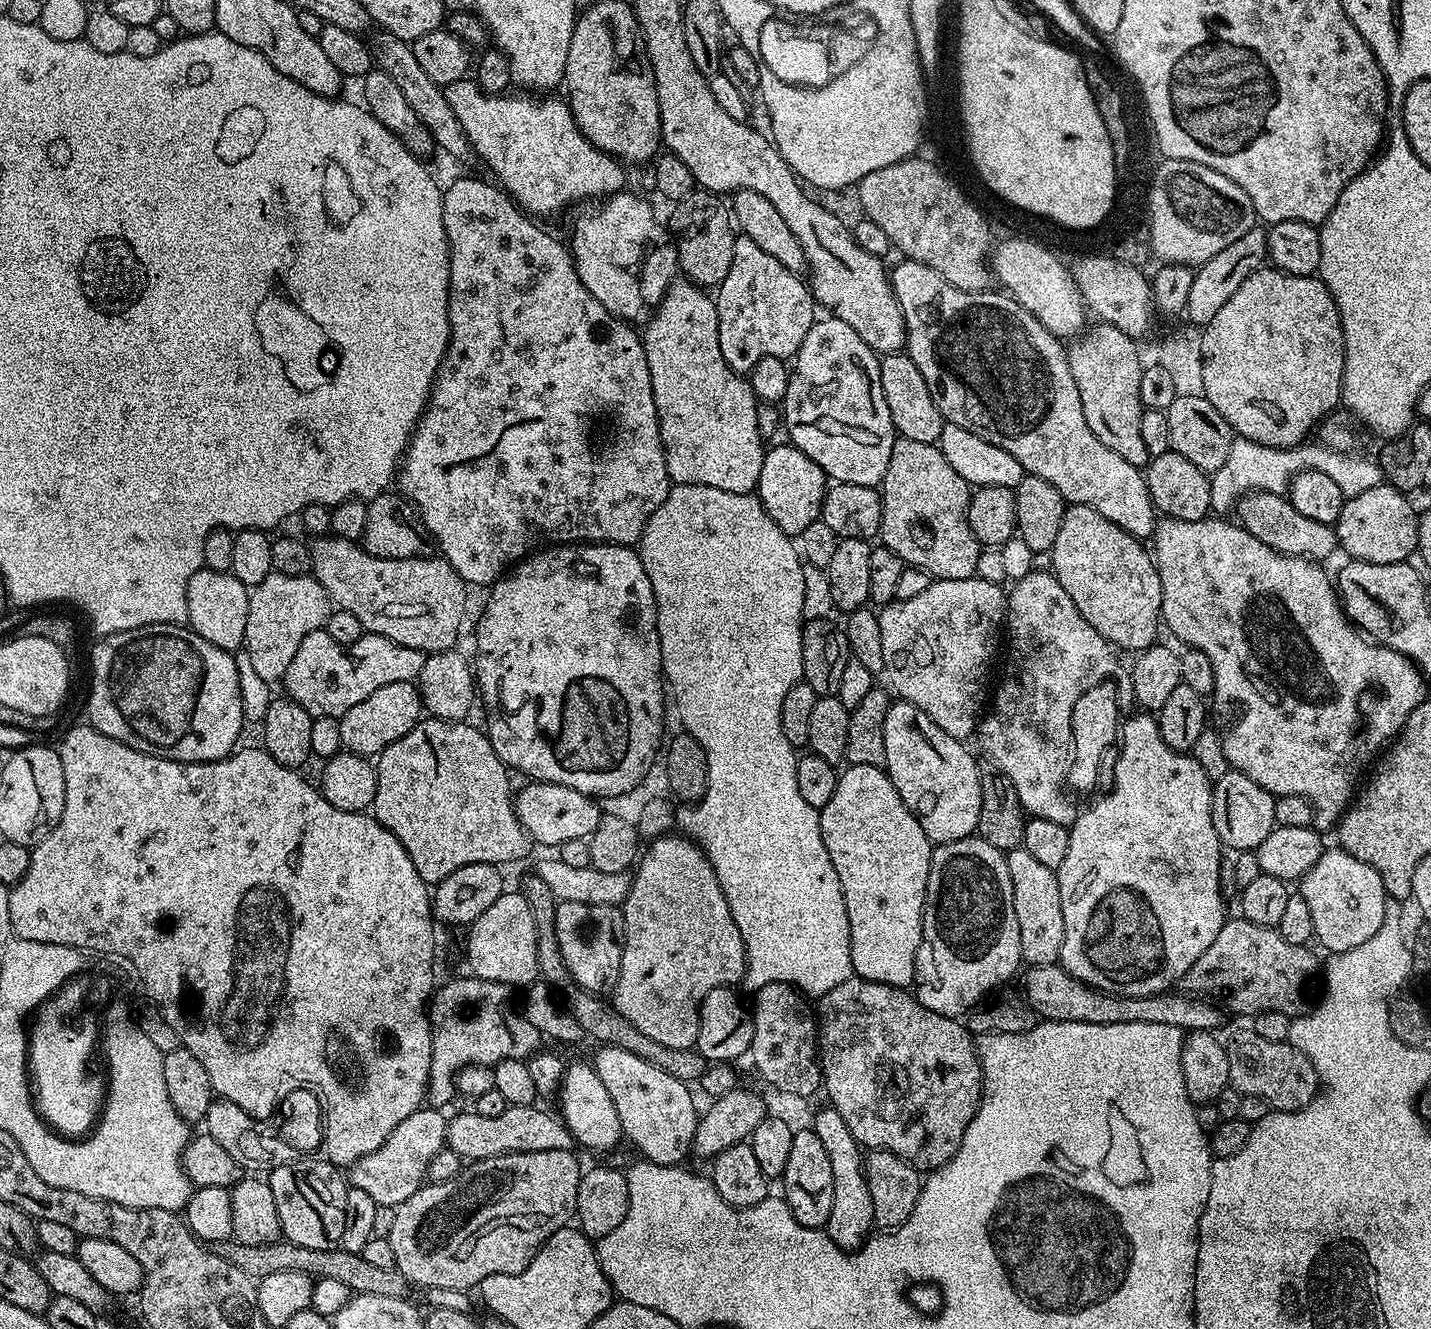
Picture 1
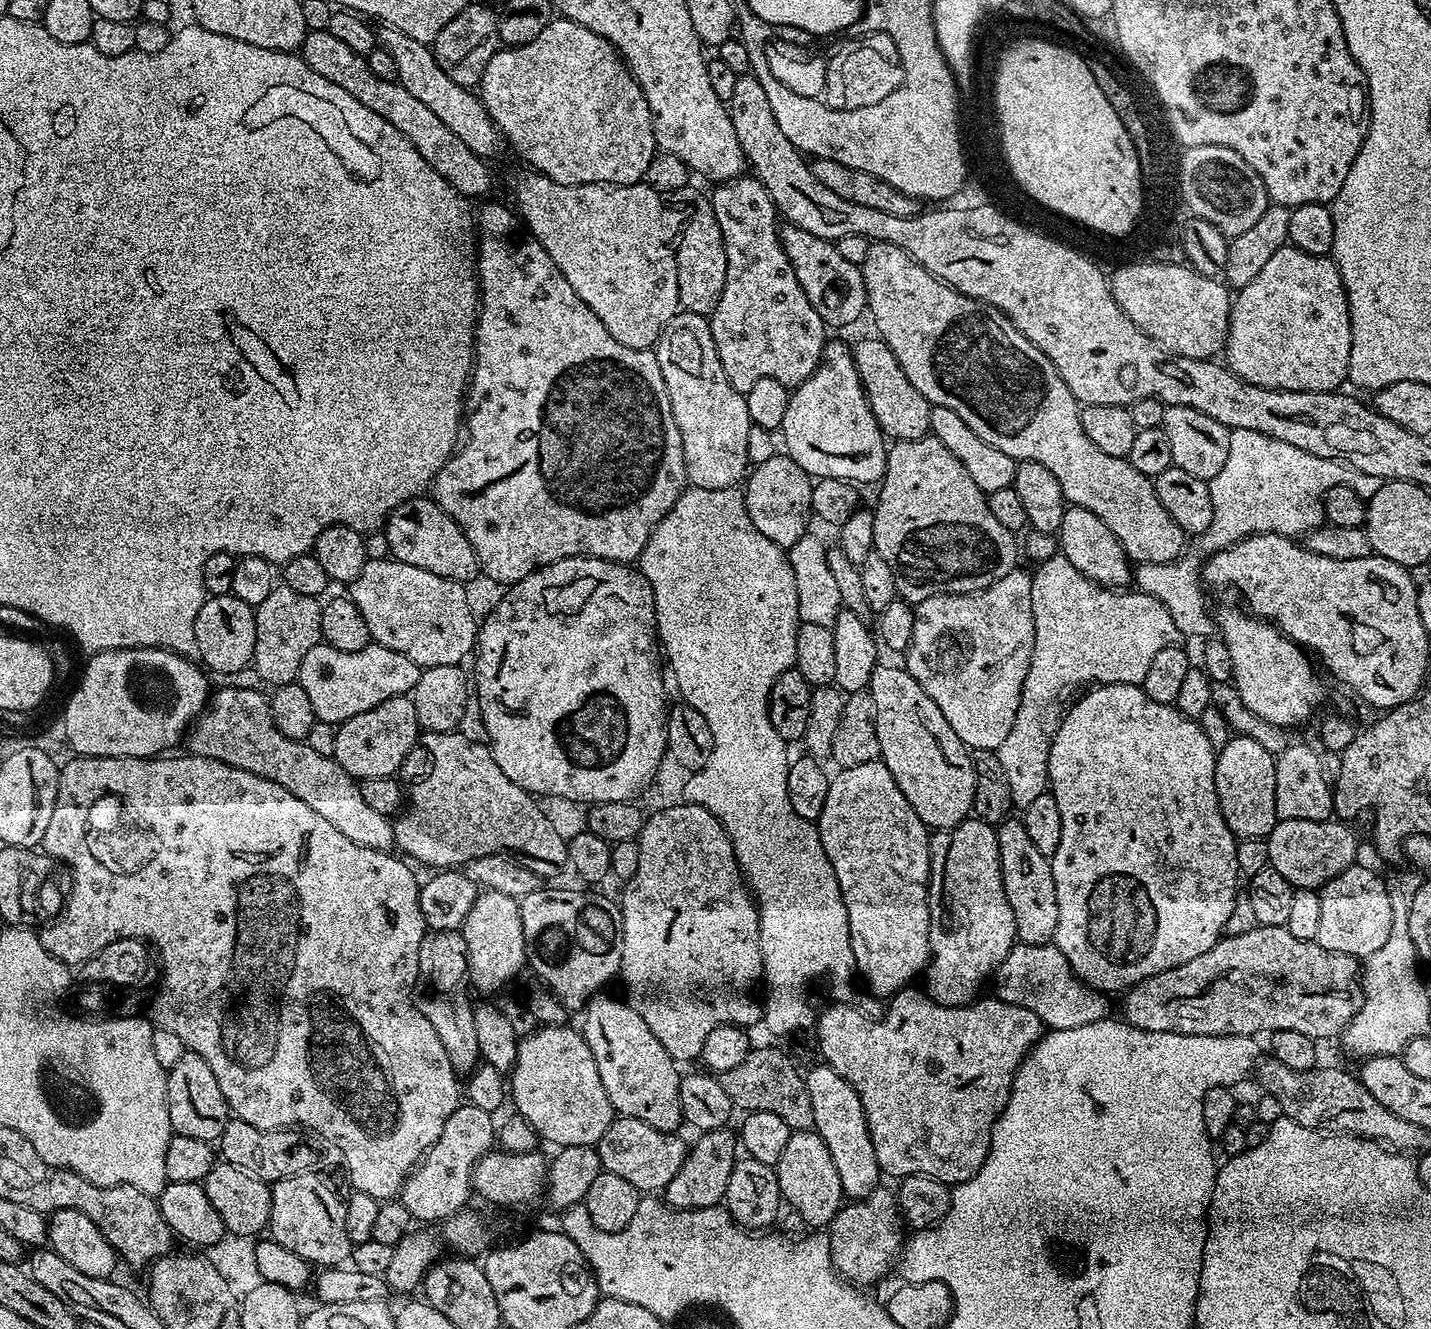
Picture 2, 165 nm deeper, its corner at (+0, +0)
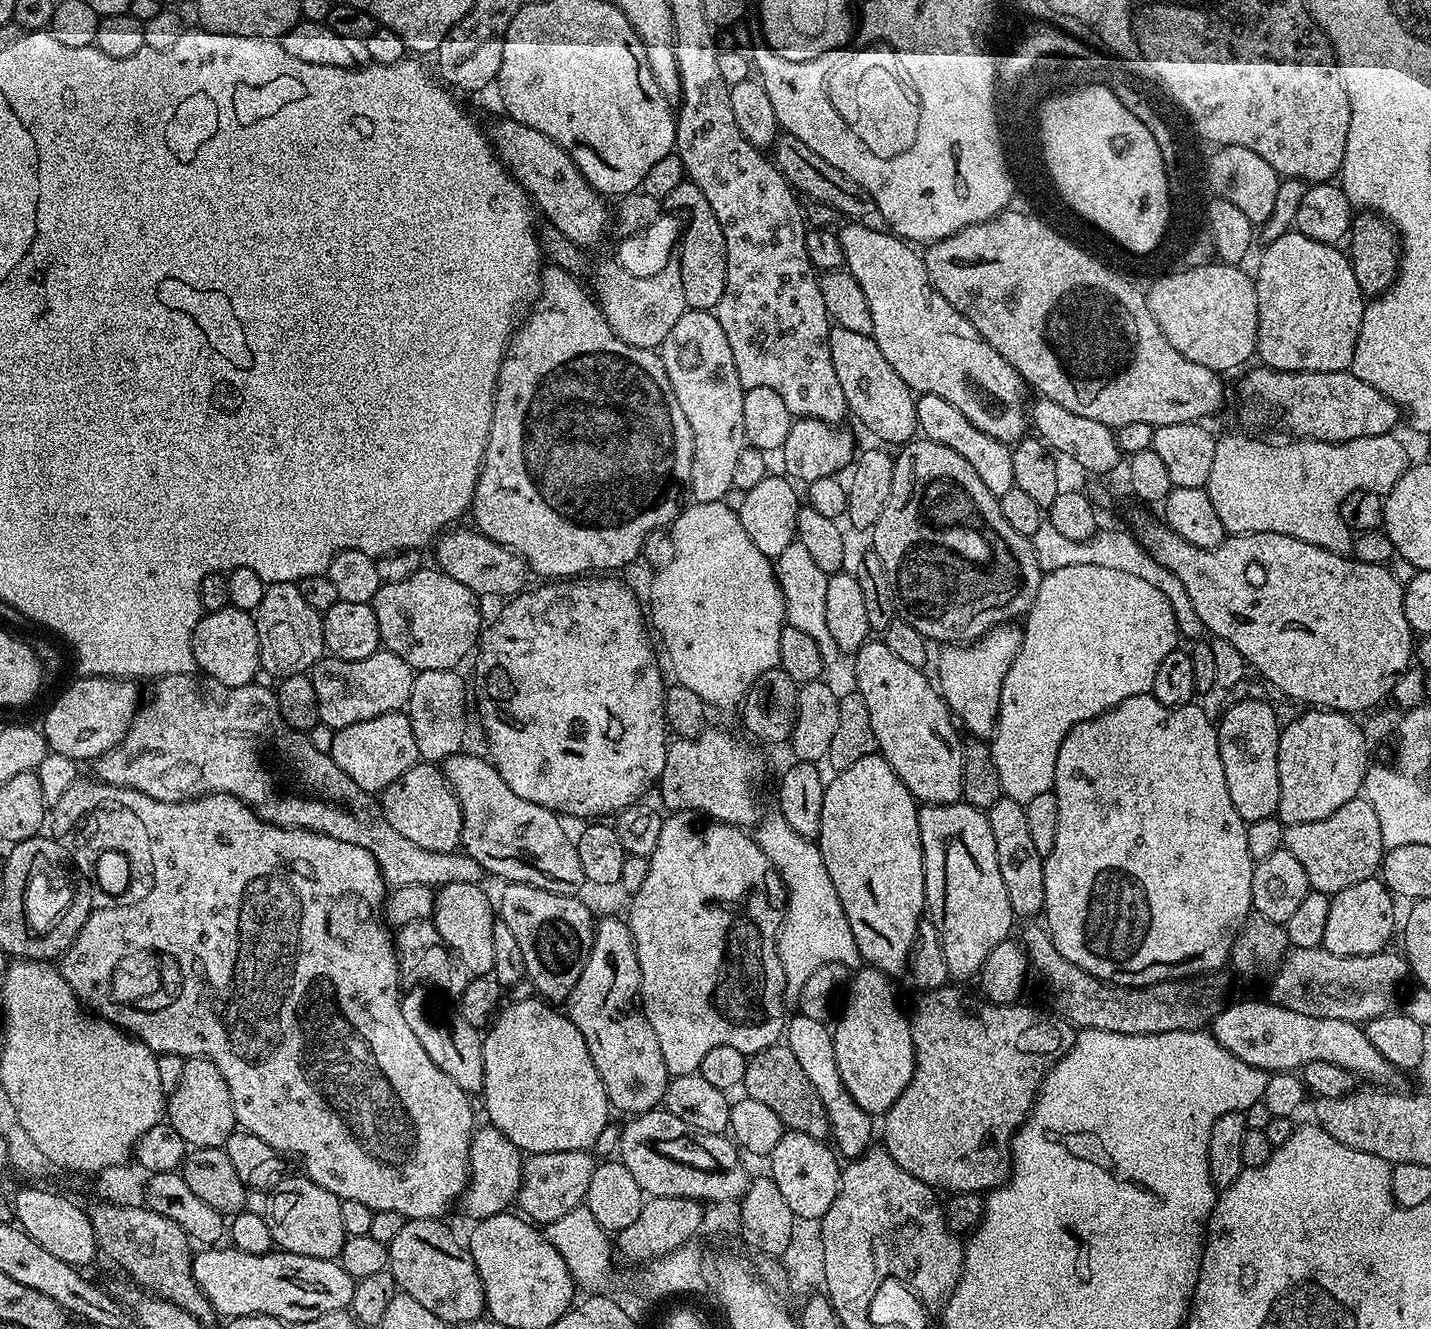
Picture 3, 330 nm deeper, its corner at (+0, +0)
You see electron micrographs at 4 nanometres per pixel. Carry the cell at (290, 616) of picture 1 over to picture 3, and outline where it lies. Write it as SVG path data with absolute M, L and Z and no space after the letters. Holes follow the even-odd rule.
M299 583L270 584L265 587L262 602L256 607L256 629L258 630L258 646L260 647L261 669L275 678L299 676L307 673L325 655L324 622L321 613L309 606L306 598L302 598Z

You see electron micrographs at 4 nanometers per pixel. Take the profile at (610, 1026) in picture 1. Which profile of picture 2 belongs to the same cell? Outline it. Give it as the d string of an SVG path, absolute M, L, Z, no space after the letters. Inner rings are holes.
M753 1047L734 1070L726 1070L718 1076L722 1090L730 1094L733 1109L741 1113L765 1112L778 1114L782 1122L793 1130L808 1130L814 1122L814 1110L810 1107L810 1094L806 1090L806 1082L802 1072L784 1052L776 1048Z

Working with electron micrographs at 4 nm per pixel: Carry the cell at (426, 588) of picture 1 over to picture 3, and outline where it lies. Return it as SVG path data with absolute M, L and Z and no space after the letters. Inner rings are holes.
M425 566L403 582L381 584L371 606L378 618L381 645L416 672L455 669L456 663L477 647L482 635L476 593L435 566Z

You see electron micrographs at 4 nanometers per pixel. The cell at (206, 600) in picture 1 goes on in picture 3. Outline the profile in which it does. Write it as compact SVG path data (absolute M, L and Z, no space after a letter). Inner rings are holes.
M231 606L217 612L204 612L192 635L192 649L196 668L203 675L222 682L222 686L251 684L257 679L256 672L261 671L256 617L250 612Z

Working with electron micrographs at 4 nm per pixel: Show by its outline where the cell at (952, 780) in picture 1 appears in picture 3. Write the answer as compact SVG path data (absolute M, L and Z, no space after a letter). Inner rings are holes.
M869 638L854 653L854 660L854 688L866 702L866 710L870 710L879 755L921 805L957 803L964 794L964 740L937 685L933 681L932 685L921 669L902 662L880 638Z

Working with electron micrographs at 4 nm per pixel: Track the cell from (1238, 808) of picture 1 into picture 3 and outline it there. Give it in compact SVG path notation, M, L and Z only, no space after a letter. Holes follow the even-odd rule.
M1256 699L1229 703L1216 730L1230 800L1246 822L1276 816L1278 806L1278 742L1282 720L1266 701Z

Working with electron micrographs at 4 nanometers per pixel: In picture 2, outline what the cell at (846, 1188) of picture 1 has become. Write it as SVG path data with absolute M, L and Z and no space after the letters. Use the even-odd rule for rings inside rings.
M817 1063L817 1068L806 1072L804 1081L806 1090L810 1094L810 1107L814 1110L814 1122L812 1128L826 1142L826 1150L830 1150L830 1158L834 1158L834 1167L838 1170L838 1182L842 1182L842 1190L849 1201L864 1200L881 1187L882 1173L878 1166L878 1158L874 1154L874 1142L870 1142L870 1130L866 1122L866 1114L862 1110L862 1102L858 1094L829 1064Z

